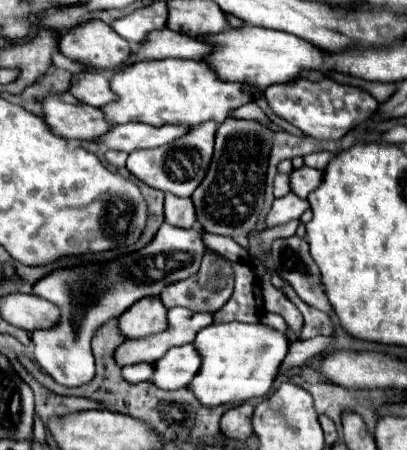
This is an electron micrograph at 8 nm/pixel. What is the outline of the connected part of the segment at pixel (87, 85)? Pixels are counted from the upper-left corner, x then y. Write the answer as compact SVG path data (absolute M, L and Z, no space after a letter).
M84 71L76 77L76 81L70 83L70 93L92 107L102 107L110 101L114 101L114 93L110 91L110 73L96 73L96 71Z

